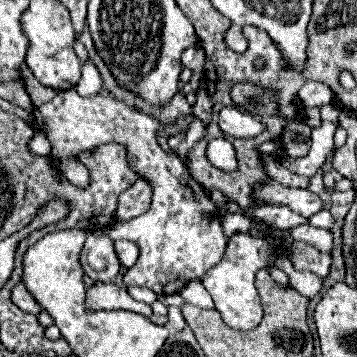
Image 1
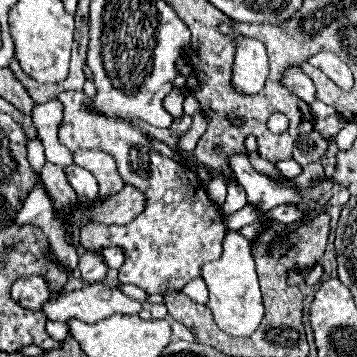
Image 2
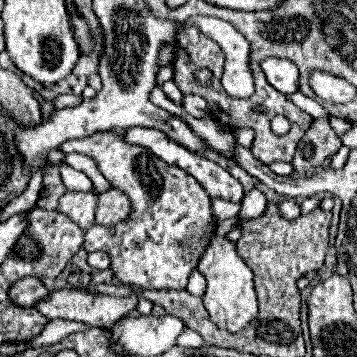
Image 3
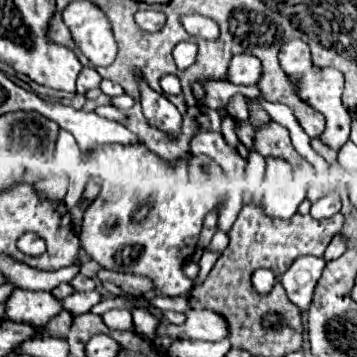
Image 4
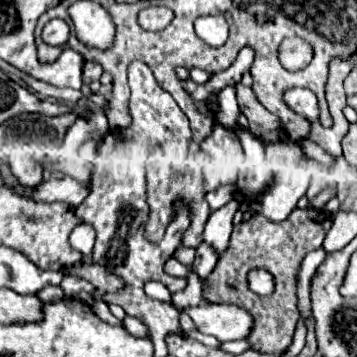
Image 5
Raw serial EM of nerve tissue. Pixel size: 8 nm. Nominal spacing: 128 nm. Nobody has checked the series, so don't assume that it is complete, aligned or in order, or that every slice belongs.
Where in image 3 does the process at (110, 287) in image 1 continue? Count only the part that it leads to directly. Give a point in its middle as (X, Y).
(77, 305)

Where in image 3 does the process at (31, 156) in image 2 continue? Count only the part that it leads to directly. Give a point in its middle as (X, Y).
(2, 240)

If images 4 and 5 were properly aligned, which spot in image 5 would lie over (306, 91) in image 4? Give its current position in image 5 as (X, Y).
(308, 91)

